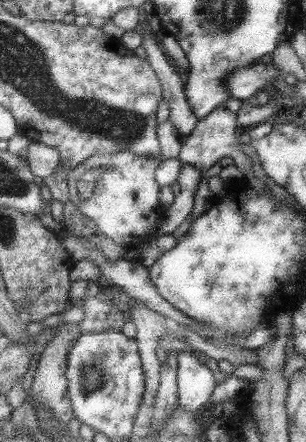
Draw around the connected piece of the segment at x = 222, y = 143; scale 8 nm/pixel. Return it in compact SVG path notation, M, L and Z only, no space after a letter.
M229 97L225 102L221 102L210 115L198 120L195 132L184 140L180 150L179 157L184 164L192 164L197 167L199 172L204 172L204 170L206 171L210 166L213 166L215 162L221 160L223 156L229 156L229 158L232 158L237 170L245 174L253 172L249 157L239 149L239 130L235 125L236 116L242 103L243 101L237 100L237 98Z

